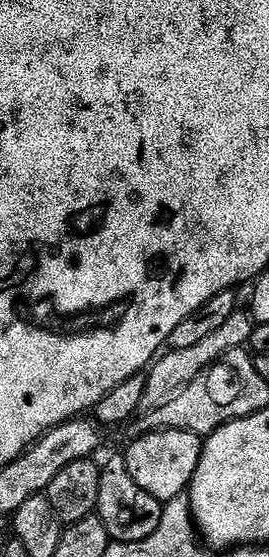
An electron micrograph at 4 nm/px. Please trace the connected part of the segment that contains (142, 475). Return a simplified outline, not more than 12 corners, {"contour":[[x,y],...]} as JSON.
{"contour":[[146,431],[123,451],[127,473],[162,505],[186,494],[202,436]]}

